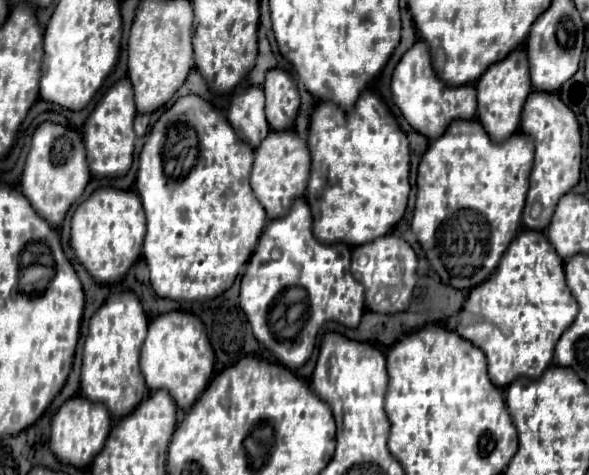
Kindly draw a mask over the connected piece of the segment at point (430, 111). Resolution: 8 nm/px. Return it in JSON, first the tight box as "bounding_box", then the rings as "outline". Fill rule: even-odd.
{"bounding_box":[391,40,477,140],"outline":[[[421,40],[415,42],[415,46],[397,64],[393,72],[393,80],[391,80],[391,92],[393,92],[393,102],[401,110],[407,124],[429,140],[437,140],[439,136],[443,136],[447,126],[453,120],[473,120],[475,118],[475,110],[477,110],[475,88],[469,84],[459,86],[459,88],[451,88],[443,84],[443,80],[437,78],[431,66],[429,48]]]}

